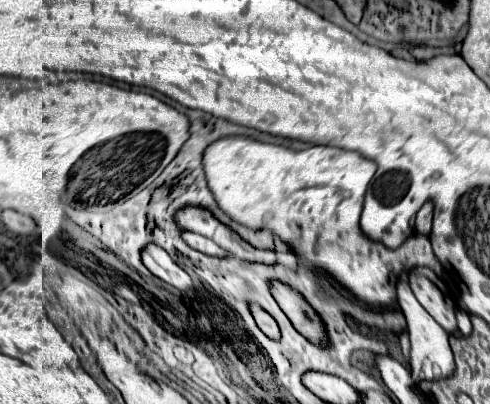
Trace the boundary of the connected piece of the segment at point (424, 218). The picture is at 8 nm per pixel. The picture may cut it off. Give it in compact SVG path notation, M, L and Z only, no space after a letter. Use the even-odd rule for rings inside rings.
M426 202L416 216L416 230L424 236L430 236L430 230L432 230L432 208L434 208L432 202Z

